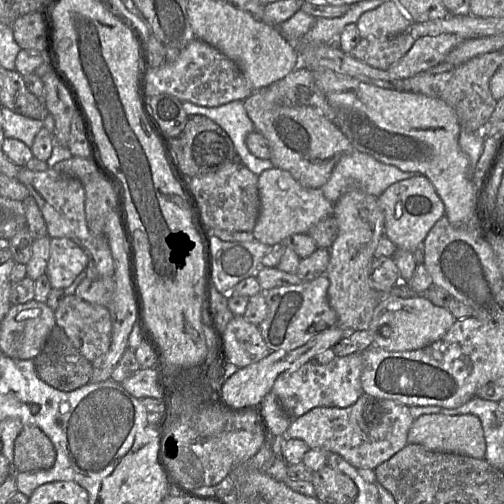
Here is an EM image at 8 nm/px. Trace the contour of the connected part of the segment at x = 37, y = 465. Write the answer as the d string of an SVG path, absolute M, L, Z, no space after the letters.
M24 426L14 443L14 471L48 470L56 461L56 451L49 437L37 426Z

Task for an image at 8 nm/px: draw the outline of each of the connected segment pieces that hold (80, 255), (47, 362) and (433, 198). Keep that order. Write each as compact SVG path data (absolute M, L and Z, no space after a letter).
M52 238L46 275L52 288L64 290L89 264L87 252L68 238Z
M59 326L52 329L42 351L33 361L39 378L59 391L71 392L91 382L93 363L81 355Z
M422 175L392 184L377 199L384 213L384 235L398 249L414 252L422 247L431 228L445 216L443 201L430 180Z

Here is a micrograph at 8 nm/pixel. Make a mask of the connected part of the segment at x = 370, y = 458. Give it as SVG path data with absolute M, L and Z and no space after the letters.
M363 393L349 407L315 407L292 419L286 437L301 439L310 449L337 453L357 469L374 470L408 443L408 432L414 420L409 406Z

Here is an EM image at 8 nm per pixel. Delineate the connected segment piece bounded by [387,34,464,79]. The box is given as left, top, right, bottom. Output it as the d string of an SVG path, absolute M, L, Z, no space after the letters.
M455 34L420 37L387 72L393 79L411 78L444 62L450 51L463 41Z

